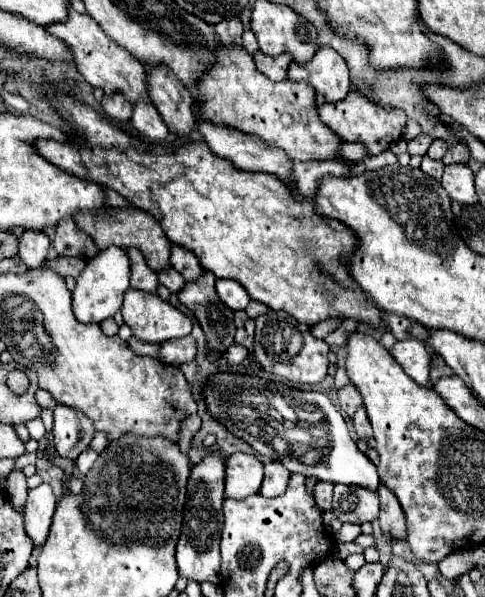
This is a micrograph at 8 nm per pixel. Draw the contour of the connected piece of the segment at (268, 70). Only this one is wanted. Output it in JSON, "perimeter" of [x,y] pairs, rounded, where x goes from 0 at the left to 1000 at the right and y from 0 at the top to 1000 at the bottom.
{"perimeter":[[[528,85],[524,102],[528,102],[532,119],[540,119],[548,129],[557,129],[557,136],[581,136],[581,132],[590,132],[590,116],[602,106],[602,92],[581,89],[569,95],[553,95],[553,92]]]}

